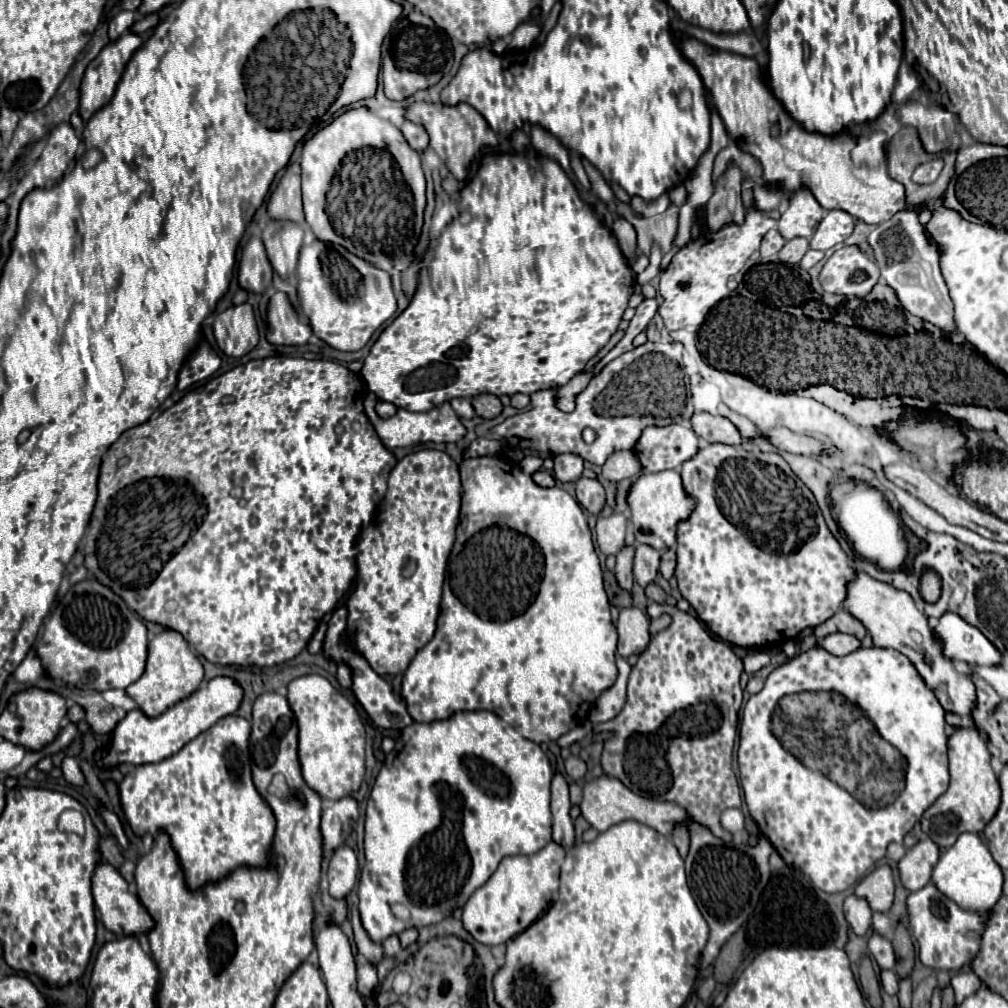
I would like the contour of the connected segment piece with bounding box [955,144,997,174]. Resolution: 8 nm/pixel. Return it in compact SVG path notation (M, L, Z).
M973 144L973 146L963 146L957 152L957 162L955 162L955 174L959 174L961 170L969 168L971 164L977 164L981 160L993 158L997 152L995 146L989 144Z

